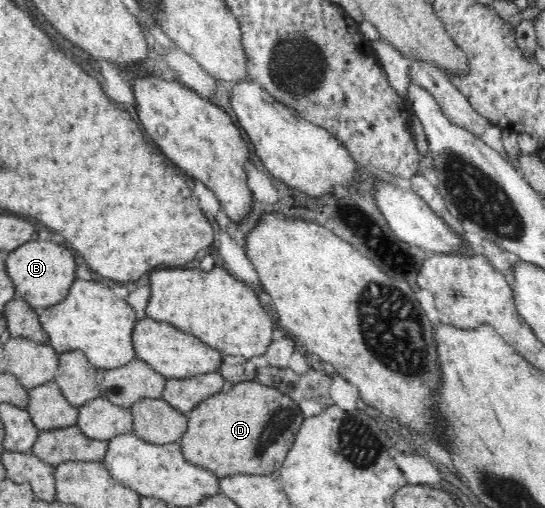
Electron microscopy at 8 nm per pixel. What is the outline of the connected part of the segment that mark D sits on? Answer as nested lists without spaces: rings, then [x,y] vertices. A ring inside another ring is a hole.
[[[249,380],[249,401],[233,401],[231,385],[216,394],[225,397],[225,401],[203,399],[186,414],[187,429],[179,441],[185,459],[217,474],[219,478],[237,474],[276,474],[303,423],[297,402],[274,387],[255,380]]]

